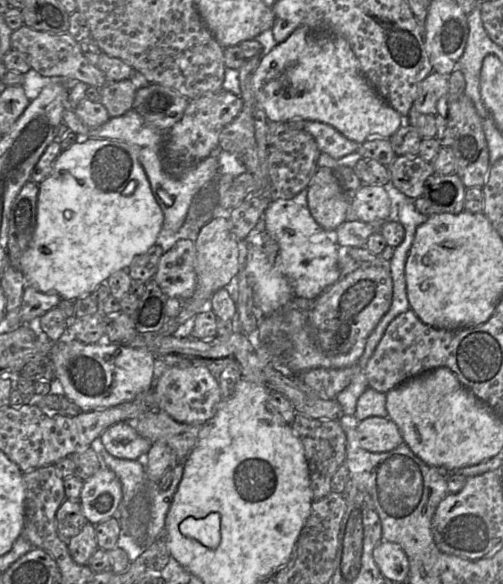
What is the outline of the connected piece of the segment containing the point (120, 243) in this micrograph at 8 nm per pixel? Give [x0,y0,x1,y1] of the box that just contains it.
[20,138,164,300]

